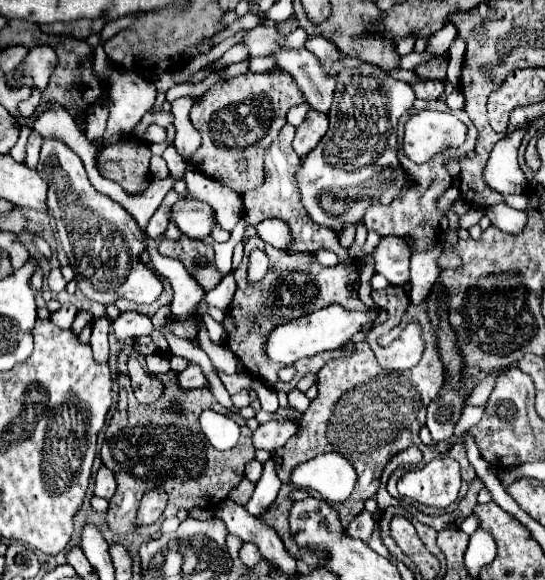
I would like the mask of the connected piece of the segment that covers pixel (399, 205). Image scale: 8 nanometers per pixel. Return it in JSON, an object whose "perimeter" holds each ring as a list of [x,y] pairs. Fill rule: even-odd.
{"perimeter":[[[416,99],[414,105],[412,105],[412,109],[410,109],[406,115],[402,115],[402,119],[400,119],[400,123],[398,123],[398,135],[400,135],[400,137],[402,137],[402,133],[404,133],[406,121],[408,121],[414,113],[424,111],[424,109],[449,112],[456,115],[458,119],[462,119],[462,123],[466,123],[466,127],[468,127],[466,145],[462,145],[462,147],[458,147],[458,149],[444,151],[442,155],[436,155],[430,163],[414,163],[414,161],[410,161],[410,159],[404,155],[402,145],[400,145],[400,147],[398,147],[398,149],[400,149],[400,151],[398,151],[400,163],[402,163],[402,167],[418,181],[418,185],[412,187],[412,189],[408,189],[408,191],[404,191],[404,193],[402,193],[396,201],[392,201],[390,205],[374,205],[374,207],[366,213],[366,219],[364,219],[366,229],[372,229],[372,231],[376,231],[376,233],[380,233],[380,235],[398,235],[398,237],[412,235],[412,239],[414,239],[412,251],[426,251],[426,249],[430,249],[430,247],[436,243],[436,237],[438,237],[438,235],[434,235],[434,229],[440,225],[440,219],[442,219],[442,211],[436,207],[436,201],[438,201],[438,197],[452,185],[452,177],[448,175],[448,171],[446,171],[444,165],[446,165],[448,159],[456,159],[456,161],[458,161],[458,159],[462,159],[468,151],[472,151],[474,145],[476,145],[476,137],[478,137],[474,123],[470,121],[470,117],[468,117],[464,111],[453,111],[448,108],[448,105],[446,105],[444,101],[420,101],[420,99]]]}

